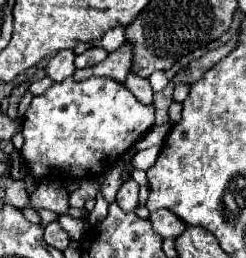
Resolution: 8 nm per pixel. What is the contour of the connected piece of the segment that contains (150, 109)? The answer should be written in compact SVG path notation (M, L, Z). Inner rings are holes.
M66 78L62 82L56 82L46 94L34 96L32 106L24 116L24 146L20 150L20 156L26 162L24 168L38 182L52 180L68 184L74 180L98 178L104 170L108 170L110 164L114 164L122 154L126 154L146 130L152 128L154 112L154 104L142 104L124 84L114 82L112 78L88 78L82 82Z

